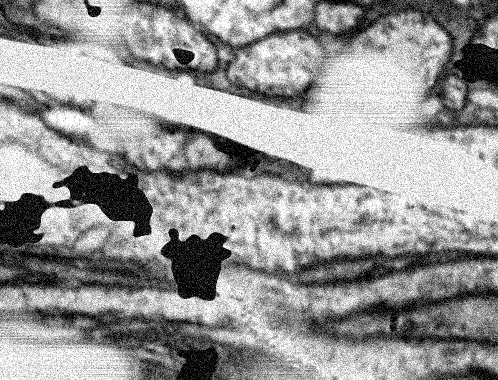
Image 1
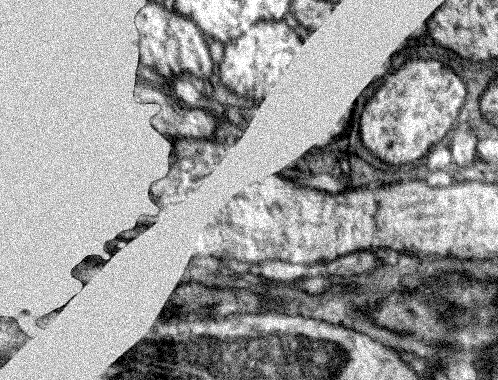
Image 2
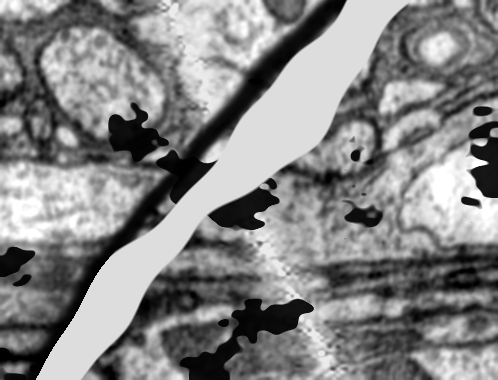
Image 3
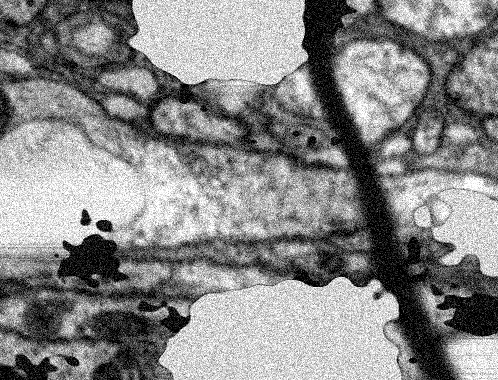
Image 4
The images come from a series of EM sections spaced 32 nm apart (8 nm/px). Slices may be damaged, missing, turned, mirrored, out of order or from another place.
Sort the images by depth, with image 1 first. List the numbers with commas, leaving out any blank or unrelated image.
1, 3, 2, 4

